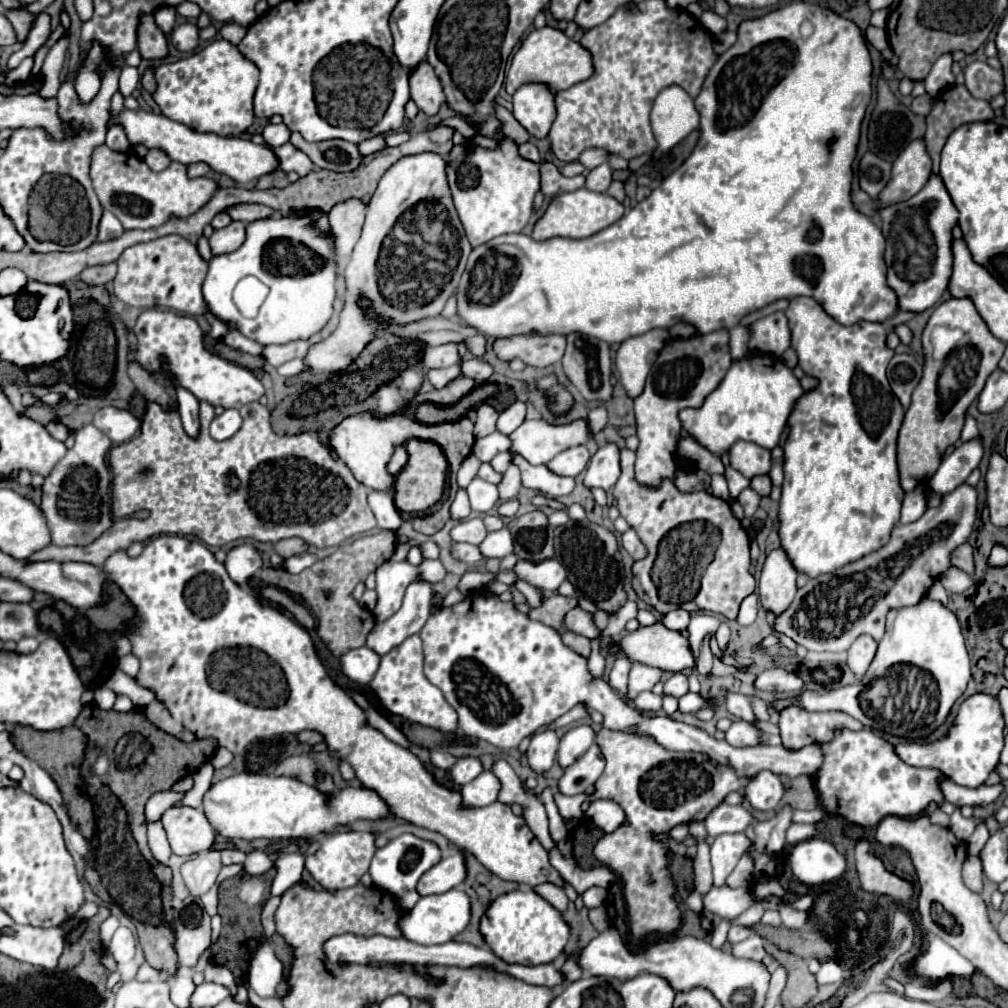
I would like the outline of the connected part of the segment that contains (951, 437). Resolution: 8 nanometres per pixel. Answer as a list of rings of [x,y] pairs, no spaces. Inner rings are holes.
[[[947,299],[943,301],[933,315],[929,317],[923,331],[923,379],[911,395],[911,405],[905,411],[905,419],[899,431],[897,441],[897,459],[899,459],[899,477],[905,491],[915,489],[919,483],[927,481],[939,467],[941,457],[949,445],[959,441],[961,429],[965,423],[965,413],[969,405],[979,397],[987,377],[997,369],[999,357],[1005,351],[1005,343],[991,335],[989,327],[977,313],[975,305],[969,299]],[[935,325],[955,325],[963,331],[963,337],[957,343],[957,349],[951,351],[943,361],[933,359],[931,329]]]

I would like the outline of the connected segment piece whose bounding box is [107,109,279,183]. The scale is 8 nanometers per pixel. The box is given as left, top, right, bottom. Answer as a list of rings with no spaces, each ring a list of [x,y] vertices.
[[[123,109],[121,113],[109,117],[107,127],[111,125],[123,127],[131,145],[145,145],[147,149],[161,149],[163,153],[167,153],[171,161],[177,161],[183,165],[203,161],[215,173],[227,175],[237,183],[249,183],[253,179],[259,179],[261,175],[269,175],[279,169],[279,159],[267,145],[255,145],[253,141],[241,139],[241,137],[219,137],[215,133],[197,133],[183,123],[171,121],[169,117],[163,117],[145,109],[135,109],[135,111]]]

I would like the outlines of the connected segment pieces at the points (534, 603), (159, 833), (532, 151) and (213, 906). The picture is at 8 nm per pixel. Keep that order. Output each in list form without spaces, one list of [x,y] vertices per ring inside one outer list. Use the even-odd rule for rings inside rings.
[[[517,581],[515,587],[525,595],[531,608],[536,608],[542,605],[541,595],[536,588],[532,587],[525,581]]]
[[[149,823],[149,849],[155,857],[155,861],[159,861],[161,865],[167,865],[169,857],[171,857],[171,847],[167,843],[167,835],[163,831],[163,825],[157,823]]]
[[[521,143],[521,145],[519,145],[519,155],[521,155],[523,159],[527,159],[527,161],[539,163],[539,167],[553,165],[553,163],[545,163],[545,161],[541,159],[541,155],[539,155],[539,151],[537,151],[537,147],[535,147],[533,143]]]
[[[217,885],[211,887],[211,889],[201,897],[201,901],[203,901],[205,911],[207,911],[211,917],[217,915]]]

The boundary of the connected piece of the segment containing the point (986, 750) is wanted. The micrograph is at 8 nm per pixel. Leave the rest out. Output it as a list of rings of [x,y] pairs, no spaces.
[[[977,693],[961,703],[957,719],[947,739],[929,745],[899,741],[895,743],[895,755],[911,767],[937,769],[957,785],[979,787],[985,783],[985,779],[989,777],[989,773],[995,769],[999,761],[999,753],[1003,749],[1003,729],[1005,729],[1005,721],[1001,715],[999,701],[991,695]]]

